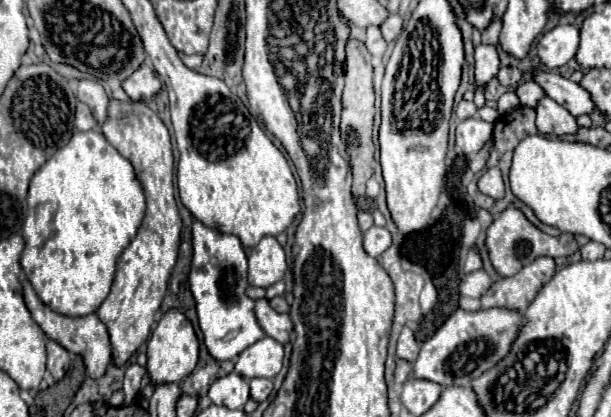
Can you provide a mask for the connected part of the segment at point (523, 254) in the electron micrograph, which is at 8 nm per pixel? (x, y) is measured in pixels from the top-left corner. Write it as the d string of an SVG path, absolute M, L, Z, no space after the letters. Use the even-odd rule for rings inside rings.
M506 208L490 224L486 246L488 246L490 260L492 260L492 264L494 264L494 268L498 270L500 276L514 276L520 268L528 266L530 262L534 262L540 256L550 256L550 258L572 256L578 250L578 242L576 242L576 238L572 234L560 234L560 236L544 234L532 222L528 222L526 216L516 208Z

